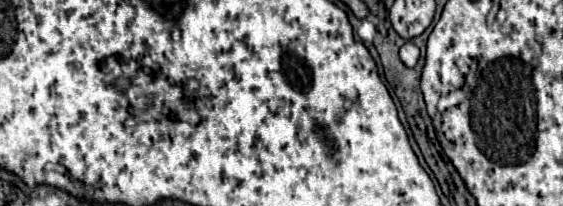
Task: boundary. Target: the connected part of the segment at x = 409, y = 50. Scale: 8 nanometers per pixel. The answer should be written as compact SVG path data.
M406 41L400 47L400 59L402 59L402 63L406 67L414 67L418 63L418 57L420 57L420 51L418 51L418 47L412 41Z

